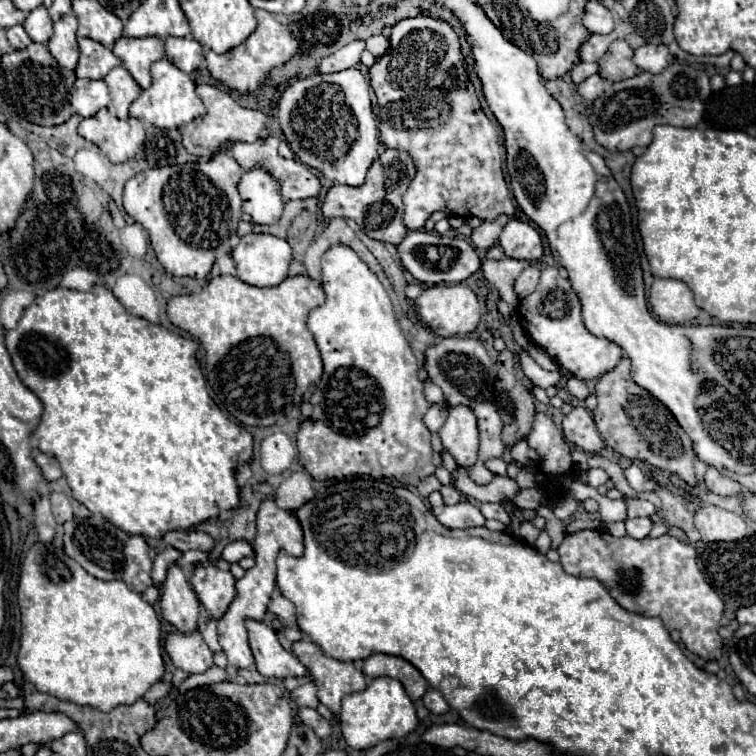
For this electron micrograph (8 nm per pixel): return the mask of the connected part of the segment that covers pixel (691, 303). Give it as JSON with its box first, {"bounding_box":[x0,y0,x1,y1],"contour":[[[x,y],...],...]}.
{"bounding_box":[649,278,699,324],"contour":[[[655,278],[649,290],[649,304],[653,314],[667,324],[689,324],[699,314],[689,286],[673,278]]]}

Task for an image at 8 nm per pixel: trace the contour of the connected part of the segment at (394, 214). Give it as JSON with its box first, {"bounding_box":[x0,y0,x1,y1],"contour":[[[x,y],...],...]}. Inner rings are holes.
{"bounding_box":[323,150,415,244],"contour":[[[385,150],[379,160],[373,162],[373,166],[369,168],[367,180],[363,186],[353,188],[353,186],[341,186],[335,184],[325,200],[323,200],[323,216],[325,218],[351,218],[357,222],[357,226],[373,240],[381,240],[381,242],[391,242],[391,244],[399,244],[405,234],[407,228],[403,224],[403,192],[407,190],[407,186],[411,184],[415,176],[415,166],[413,160],[407,152],[397,152],[397,150]]]}

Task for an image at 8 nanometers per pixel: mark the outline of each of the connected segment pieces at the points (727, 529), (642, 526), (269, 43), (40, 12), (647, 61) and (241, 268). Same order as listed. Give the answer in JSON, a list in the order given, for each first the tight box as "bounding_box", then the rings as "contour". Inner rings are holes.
[{"bounding_box":[695,504,749,542],"contour":[[[703,504],[695,512],[695,528],[699,530],[701,538],[709,542],[719,542],[719,540],[733,542],[749,534],[743,516],[717,508],[713,504]]]},{"bounding_box":[625,518,653,538],"contour":[[[627,518],[625,520],[625,528],[631,538],[645,538],[649,534],[651,526],[653,526],[653,522],[649,518]]]},{"bounding_box":[205,10,301,96],"contour":[[[255,10],[255,18],[257,18],[257,28],[241,46],[229,50],[227,54],[215,54],[211,50],[205,54],[211,76],[215,80],[223,82],[227,88],[231,88],[239,94],[245,94],[245,96],[259,90],[265,84],[267,74],[273,68],[283,66],[287,60],[291,60],[301,48],[301,42],[289,32],[287,26],[277,22],[275,14],[265,12],[265,10]]]},{"bounding_box":[23,8,53,44],"contour":[[[35,8],[33,12],[29,12],[27,20],[23,22],[23,28],[33,42],[47,44],[53,36],[53,22],[47,14],[47,8]]]},{"bounding_box":[633,44,671,72],"contour":[[[643,44],[635,50],[633,62],[645,72],[663,72],[671,64],[671,54],[665,44]]]},{"bounding_box":[233,234,293,286],"contour":[[[247,234],[233,248],[237,276],[251,286],[277,286],[287,278],[293,250],[287,240],[269,234]]]}]

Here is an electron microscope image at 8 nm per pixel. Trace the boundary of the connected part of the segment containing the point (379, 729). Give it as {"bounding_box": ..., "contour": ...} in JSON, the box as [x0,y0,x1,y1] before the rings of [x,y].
{"bounding_box":[339,676,417,750],"contour":[[[389,676],[373,678],[365,690],[347,694],[341,702],[339,718],[341,718],[343,738],[353,750],[367,750],[377,742],[401,738],[413,732],[417,726],[417,714],[403,684],[397,678],[389,678]]]}

